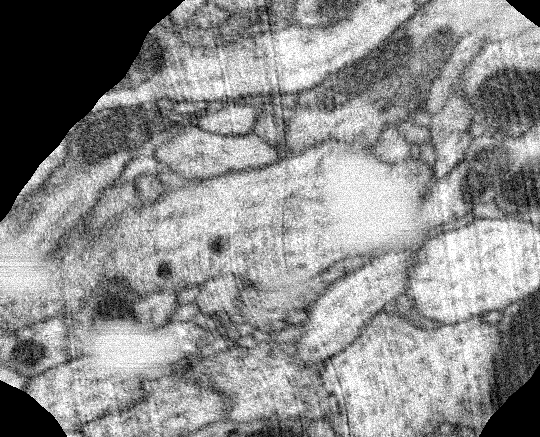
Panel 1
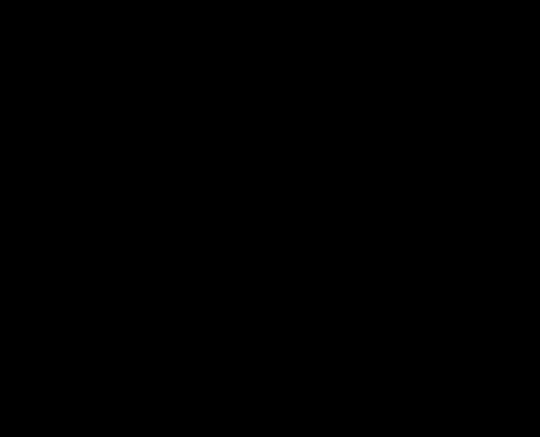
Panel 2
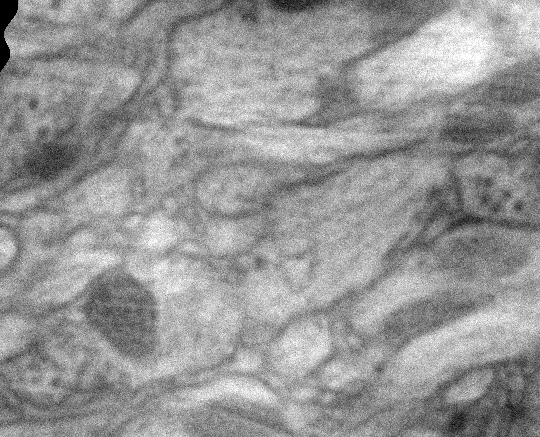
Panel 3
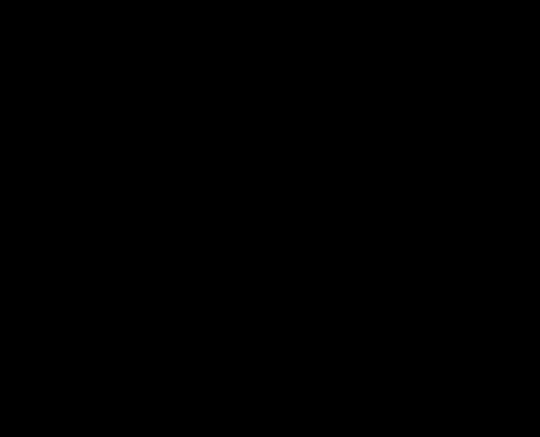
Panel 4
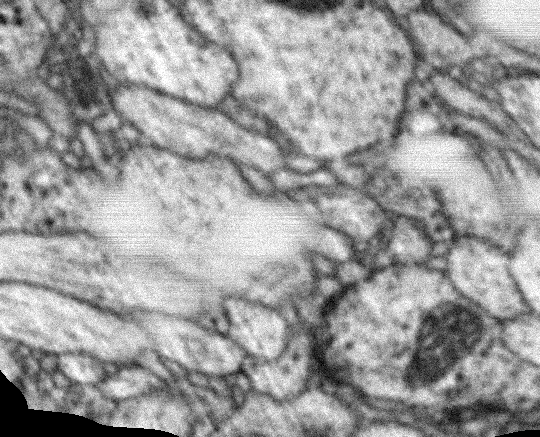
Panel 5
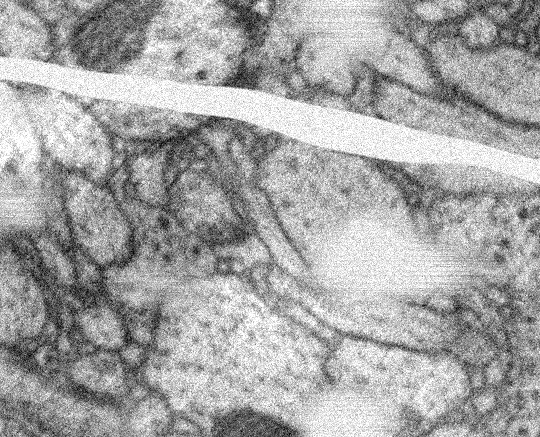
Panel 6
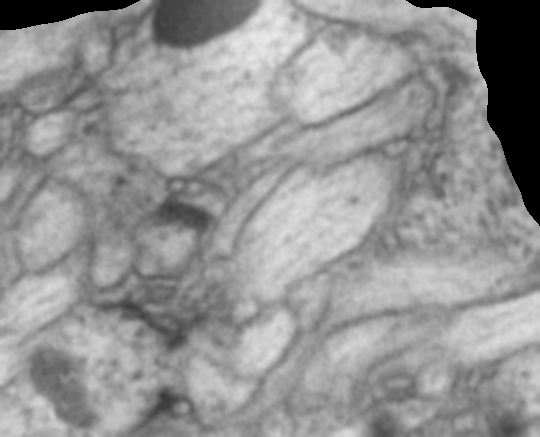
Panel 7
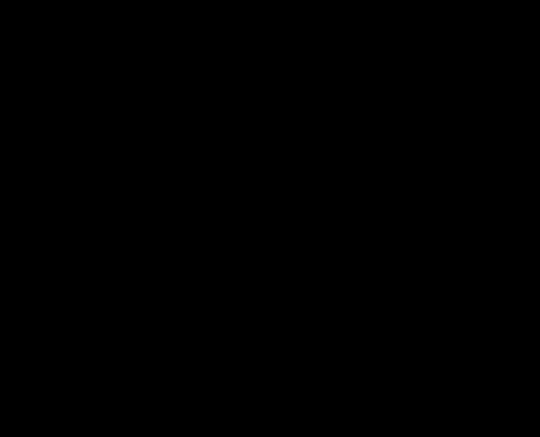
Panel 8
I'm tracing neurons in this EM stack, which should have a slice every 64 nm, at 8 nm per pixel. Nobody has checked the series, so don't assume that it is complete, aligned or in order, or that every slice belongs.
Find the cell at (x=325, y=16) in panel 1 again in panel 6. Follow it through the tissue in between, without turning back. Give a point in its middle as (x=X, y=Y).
(x=474, y=30)

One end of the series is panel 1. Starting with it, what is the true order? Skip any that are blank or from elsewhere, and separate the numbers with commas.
1, 3, 5, 6, 7

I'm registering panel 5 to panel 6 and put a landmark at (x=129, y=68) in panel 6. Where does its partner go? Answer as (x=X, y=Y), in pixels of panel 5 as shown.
(x=429, y=313)

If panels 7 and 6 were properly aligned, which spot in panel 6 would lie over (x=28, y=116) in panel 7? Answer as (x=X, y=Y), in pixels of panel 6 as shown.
(x=86, y=347)

